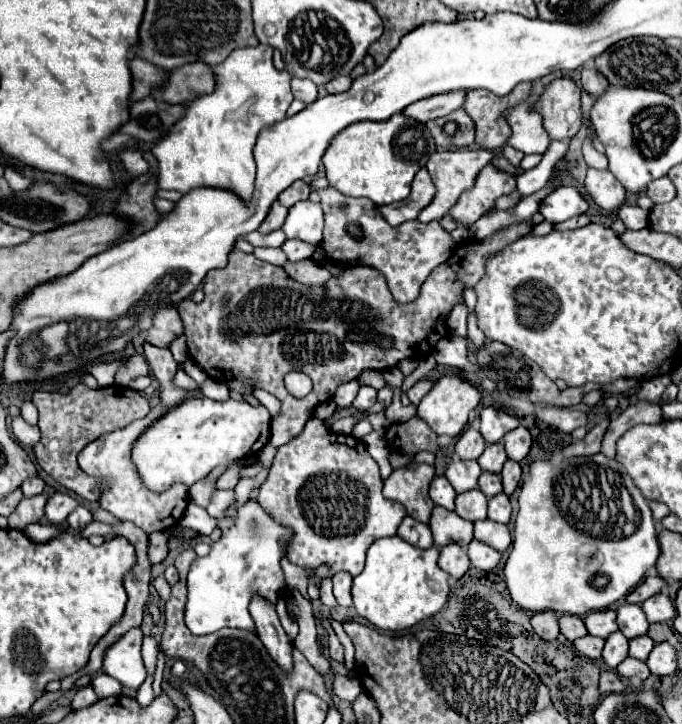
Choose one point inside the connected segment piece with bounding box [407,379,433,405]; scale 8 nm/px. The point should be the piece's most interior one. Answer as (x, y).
(419, 390)

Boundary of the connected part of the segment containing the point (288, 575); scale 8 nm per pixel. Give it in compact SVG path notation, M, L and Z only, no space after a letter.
M286 556L281 559L281 567L283 569L288 588L298 590L305 599L312 602L307 593L309 581L304 568L292 564Z

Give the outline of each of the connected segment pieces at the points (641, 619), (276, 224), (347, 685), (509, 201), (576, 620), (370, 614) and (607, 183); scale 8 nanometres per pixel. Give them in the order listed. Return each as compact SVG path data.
M623 603L617 609L617 625L619 625L619 631L627 639L647 635L647 629L649 629L649 621L647 621L641 605L629 605L629 603Z
M275 201L273 207L271 207L271 211L269 211L269 215L265 217L265 221L261 223L261 227L257 231L261 235L267 235L267 233L271 233L275 229L281 229L281 225L285 223L285 217L287 217L287 209L279 201Z
M333 675L333 695L337 695L343 701L353 703L353 699L363 691L361 683L355 679L349 679L347 675Z
M515 189L513 193L497 199L497 203L495 203L495 207L491 207L491 211L493 211L493 209L503 209L503 211L505 211L505 209L513 209L519 201L521 201L521 195L519 195L519 191Z
M561 615L559 617L559 625L561 625L561 633L565 635L567 641L575 641L575 639L587 635L587 627L585 627L585 623L583 623L581 617Z
M397 535L377 539L367 551L367 563L365 563L363 573L353 579L353 591L351 593L353 593L353 603L355 603L357 613L361 617L369 619L369 623L373 623L375 627L379 627L383 631L409 629L415 623L439 613L445 607L447 597L449 597L449 575L443 569L439 569L437 557L439 557L437 547L419 549L419 547L413 547L411 543L403 541Z
M589 169L585 179L585 189L591 195L591 201L601 209L613 211L625 203L625 189L621 187L621 183L617 183L617 179L609 169L605 171Z

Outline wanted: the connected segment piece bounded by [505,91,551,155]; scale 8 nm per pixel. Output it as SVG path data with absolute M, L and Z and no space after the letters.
M533 91L525 103L507 111L505 117L511 125L511 137L507 139L507 145L523 153L545 155L551 139L545 135L545 129L541 125L541 115L531 109L537 99L539 99L539 93Z

